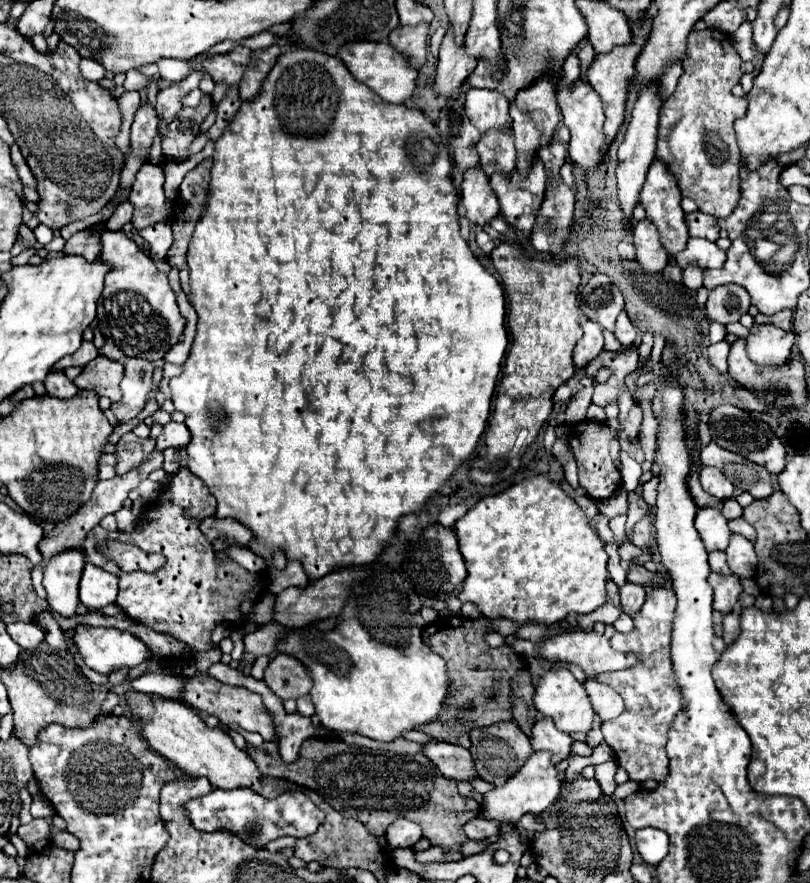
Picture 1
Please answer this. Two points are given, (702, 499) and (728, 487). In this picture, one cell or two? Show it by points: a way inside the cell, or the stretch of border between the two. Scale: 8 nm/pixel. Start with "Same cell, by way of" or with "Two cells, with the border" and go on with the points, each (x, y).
Two cells, with the border (700, 471), (702, 488), (708, 494), (715, 496), (717, 499), (725, 499)

